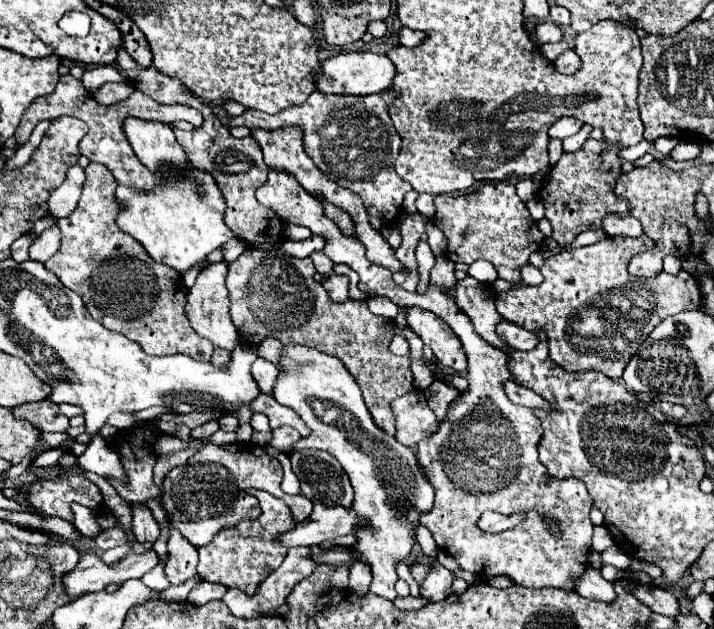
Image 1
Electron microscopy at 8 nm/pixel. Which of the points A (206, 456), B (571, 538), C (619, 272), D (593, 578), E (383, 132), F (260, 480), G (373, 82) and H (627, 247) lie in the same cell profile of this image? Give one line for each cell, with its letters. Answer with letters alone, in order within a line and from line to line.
A F
B
C H
D
E
G

